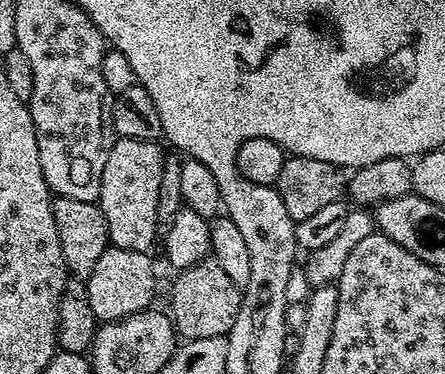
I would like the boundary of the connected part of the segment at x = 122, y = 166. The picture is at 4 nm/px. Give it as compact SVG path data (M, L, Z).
M118 138L112 152L108 152L97 203L104 212L111 243L120 248L149 251L157 238L159 241L158 201L164 153L158 145L157 141Z

